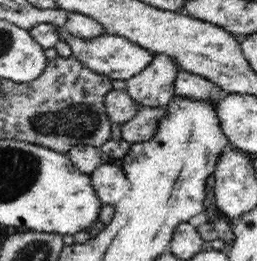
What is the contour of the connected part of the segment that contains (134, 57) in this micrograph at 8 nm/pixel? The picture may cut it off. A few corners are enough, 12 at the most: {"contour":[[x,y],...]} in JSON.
{"contour":[[56,25],[72,57],[126,81],[155,55],[119,35],[80,39]]}

